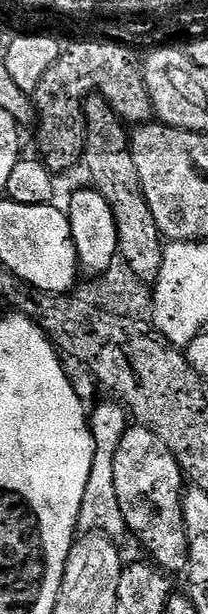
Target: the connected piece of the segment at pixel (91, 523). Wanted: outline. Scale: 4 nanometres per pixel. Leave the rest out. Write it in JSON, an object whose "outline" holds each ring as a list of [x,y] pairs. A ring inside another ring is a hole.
{"outline":[[[121,402],[102,403],[89,412],[90,432],[94,438],[94,460],[92,473],[88,477],[88,489],[84,489],[84,501],[80,505],[78,526],[83,532],[98,531],[101,535],[118,541],[121,535],[127,534],[124,516],[120,513],[119,502],[116,501],[115,482],[113,481],[113,461],[128,428],[128,411]]]}

